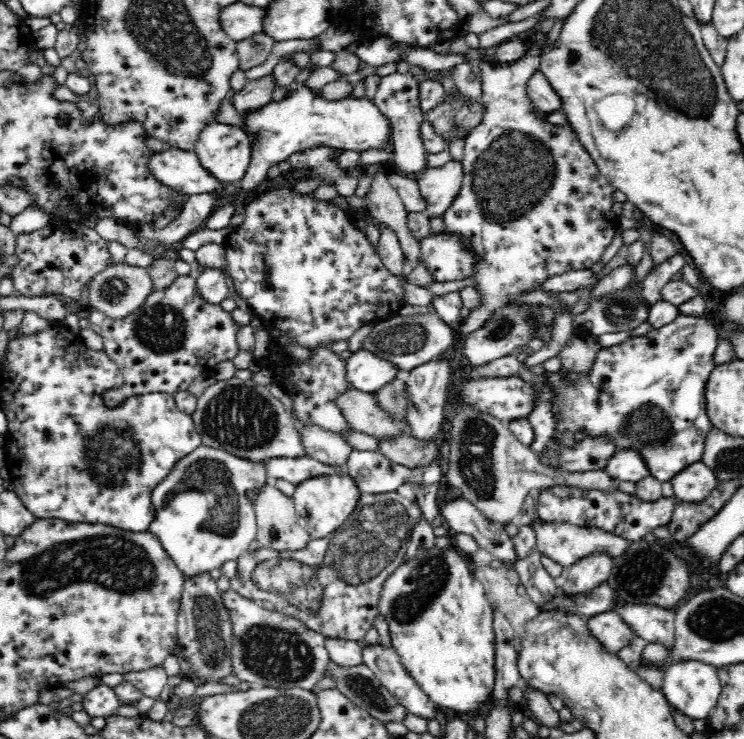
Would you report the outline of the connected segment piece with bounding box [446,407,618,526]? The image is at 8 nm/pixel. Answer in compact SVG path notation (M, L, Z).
M463 407L450 430L450 455L446 480L470 501L490 522L508 525L524 513L524 500L532 488L543 489L553 486L570 486L580 490L599 490L612 494L618 489L618 482L602 469L572 472L554 467L544 467L538 455L516 439L506 422L490 415L476 413Z

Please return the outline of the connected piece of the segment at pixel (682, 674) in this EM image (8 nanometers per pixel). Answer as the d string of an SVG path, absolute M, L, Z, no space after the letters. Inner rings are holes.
M691 659L671 664L666 669L664 680L662 680L662 693L670 706L676 707L692 720L705 719L710 714L710 710L716 706L717 698L722 692L722 683L717 668L706 662Z

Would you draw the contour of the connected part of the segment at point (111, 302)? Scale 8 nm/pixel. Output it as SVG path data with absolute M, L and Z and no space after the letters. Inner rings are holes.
M116 263L92 278L88 296L92 309L98 309L112 319L121 319L136 310L153 290L152 279L146 268Z

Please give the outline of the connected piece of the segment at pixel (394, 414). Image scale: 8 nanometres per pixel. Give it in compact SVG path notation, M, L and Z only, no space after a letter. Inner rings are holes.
M396 377L369 394L374 400L378 400L378 409L390 415L392 421L407 422L407 413L411 408L411 393L406 381Z

